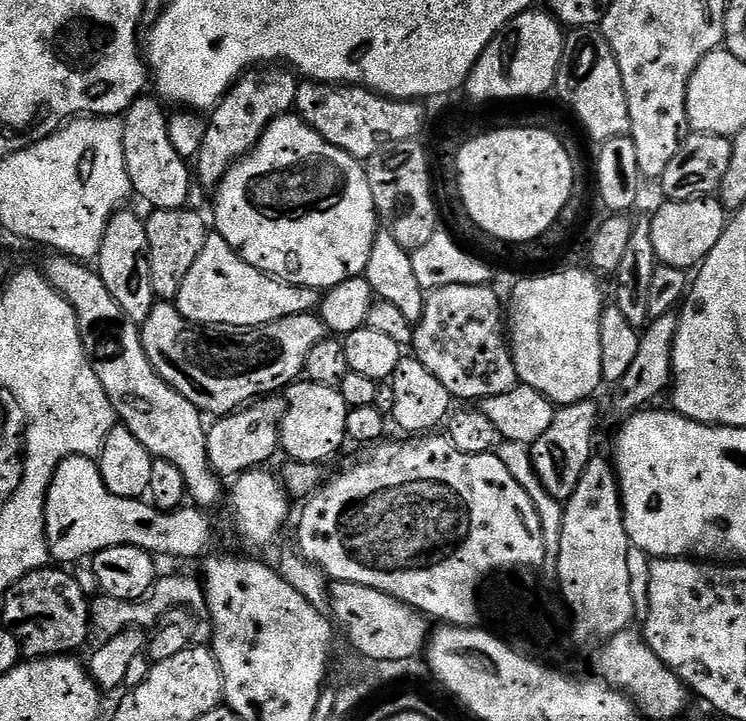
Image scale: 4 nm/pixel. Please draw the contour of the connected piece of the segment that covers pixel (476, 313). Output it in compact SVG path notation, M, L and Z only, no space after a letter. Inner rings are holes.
M479 284L478 286L442 286L434 289L434 291L427 293L422 318L419 324L415 325L412 333L411 347L416 348L415 359L420 360L422 366L426 366L426 370L430 370L430 374L434 374L434 378L438 378L438 382L442 382L442 386L446 386L446 390L453 398L457 401L464 400L460 402L479 402L494 397L495 394L506 394L506 391L516 387L518 383L510 340L506 335L506 304L505 301L500 300L499 294L494 289L495 287L486 284Z

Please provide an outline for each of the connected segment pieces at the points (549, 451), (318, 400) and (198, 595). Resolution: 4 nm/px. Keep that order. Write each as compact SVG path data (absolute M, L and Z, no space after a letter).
M589 398L577 404L565 404L557 411L554 422L538 442L530 445L532 468L540 484L559 502L566 502L574 494L586 466L594 455L592 439L596 436L596 423L600 420L600 408L595 399Z
M297 382L291 385L287 389L286 395L288 395L288 400L286 399L286 407L280 421L280 446L283 455L288 455L287 459L292 462L310 462L323 465L324 460L330 459L348 440L346 418L349 406L346 398L342 398L339 388L318 386L307 382Z
M161 575L152 589L140 600L123 600L100 594L90 604L90 624L93 629L101 632L101 637L107 638L117 635L127 628L151 630L157 622L175 608L186 608L193 613L197 621L208 620L208 599L204 593L203 583L192 576L164 576Z

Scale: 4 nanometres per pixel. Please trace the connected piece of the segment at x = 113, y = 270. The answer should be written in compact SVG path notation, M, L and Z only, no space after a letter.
M121 210L110 218L102 238L98 271L102 282L106 282L106 290L114 294L114 302L122 306L122 310L134 323L141 325L150 314L153 304L157 303L157 299L152 289L146 226L141 217L138 218L134 213L128 211Z

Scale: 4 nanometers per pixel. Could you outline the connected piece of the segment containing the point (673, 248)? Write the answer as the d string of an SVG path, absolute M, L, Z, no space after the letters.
M715 195L699 196L693 200L668 200L650 217L650 236L654 238L654 254L657 261L672 268L695 269L718 246L729 213Z

